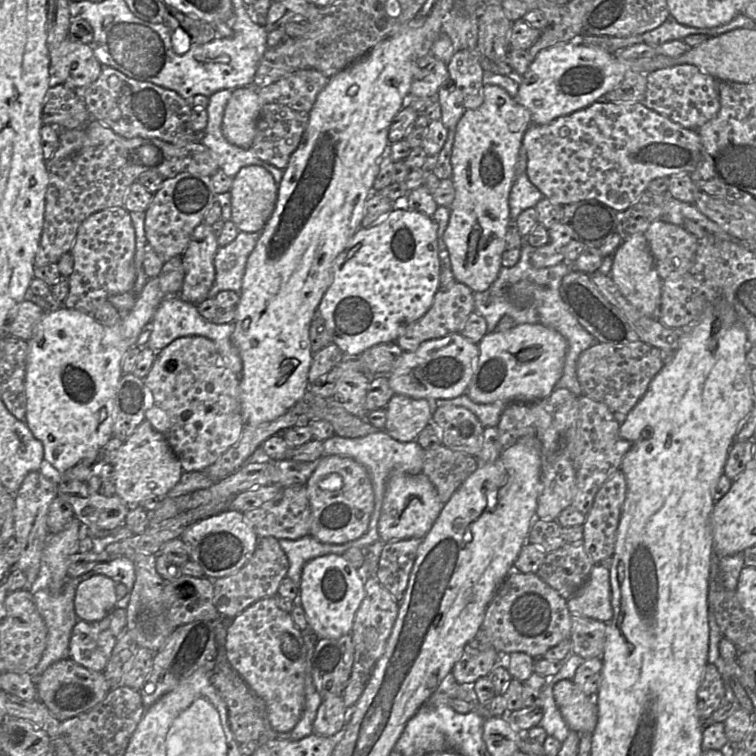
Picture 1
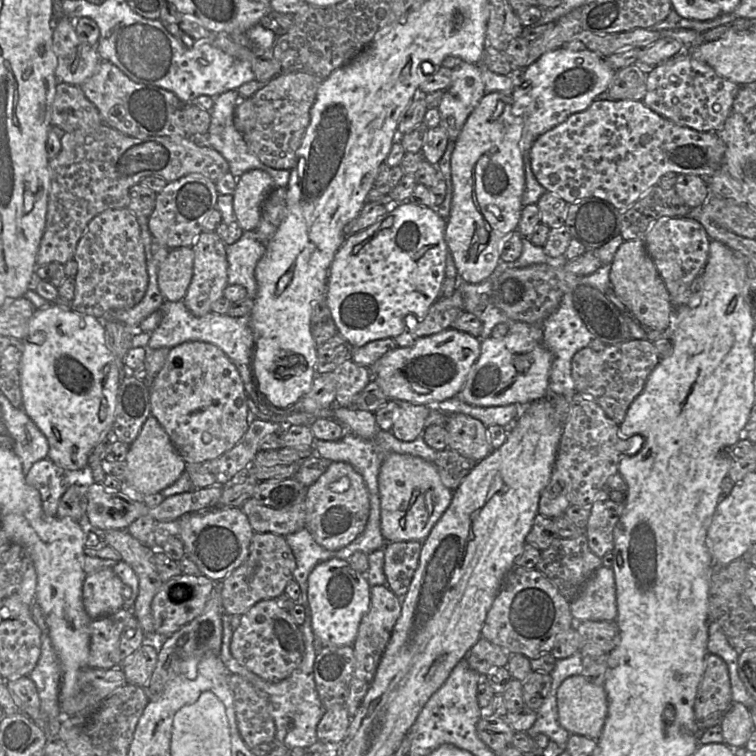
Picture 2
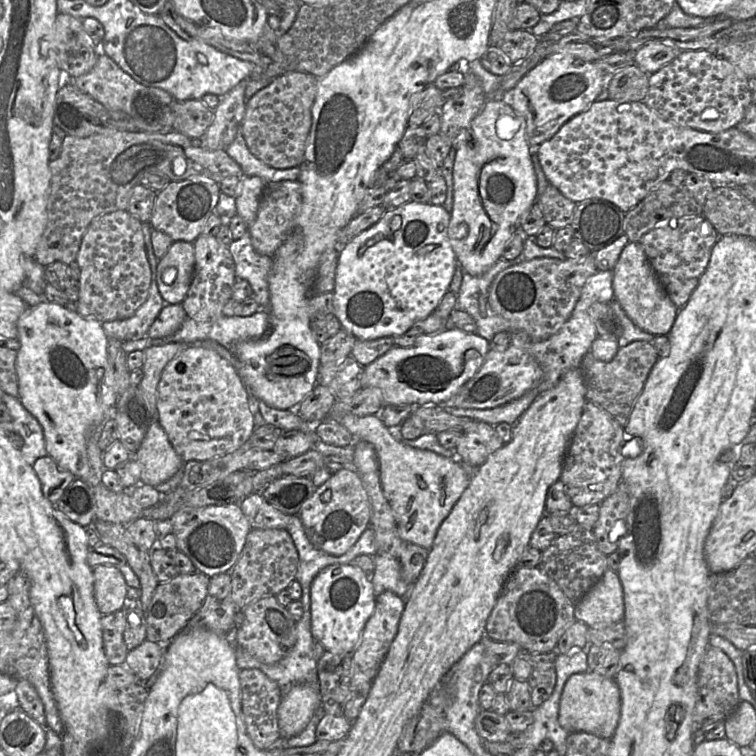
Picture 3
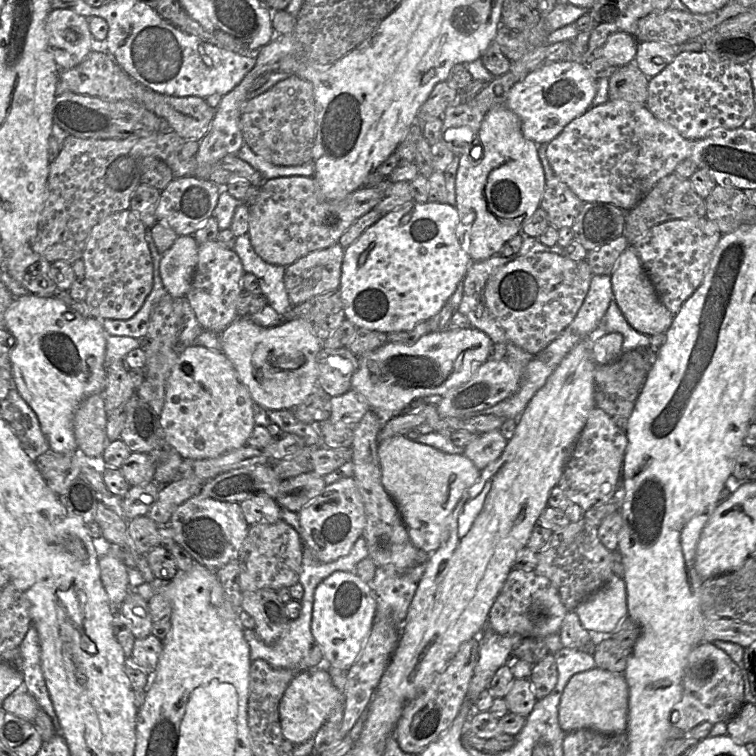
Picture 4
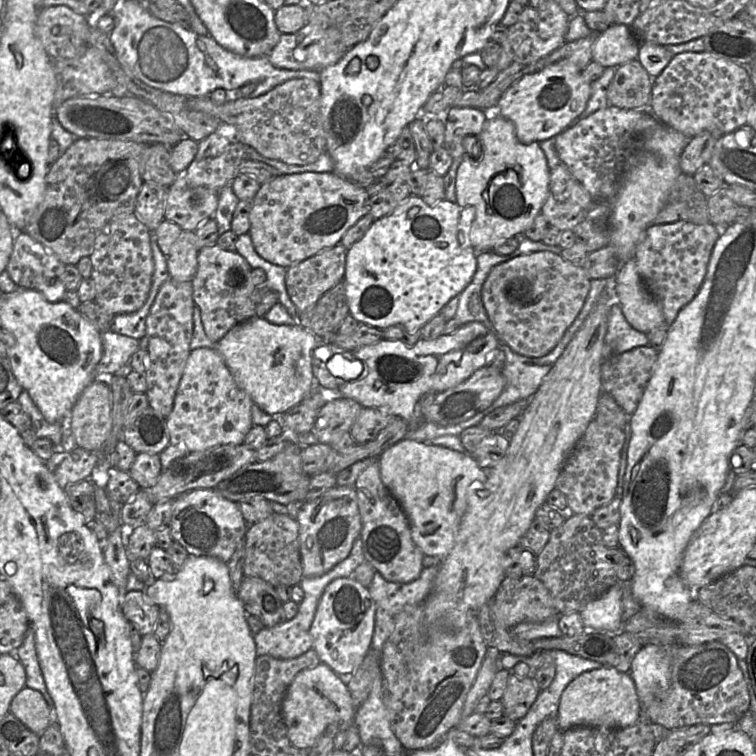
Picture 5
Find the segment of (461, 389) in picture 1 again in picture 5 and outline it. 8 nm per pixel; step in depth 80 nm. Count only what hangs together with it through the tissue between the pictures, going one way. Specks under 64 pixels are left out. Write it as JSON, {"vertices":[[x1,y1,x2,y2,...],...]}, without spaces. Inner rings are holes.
{"vertices":[[479,322,462,325,451,335,443,334,433,340,420,339,414,345,406,345,402,340,382,339,351,352,353,358,361,363,361,372,355,379,339,386,338,393,342,397,355,400,363,408,375,408,394,417,401,417,411,427,415,427,419,424,415,422,415,406,425,393,444,392,464,382,478,369,489,366,490,355,498,348,499,340,496,334]]}

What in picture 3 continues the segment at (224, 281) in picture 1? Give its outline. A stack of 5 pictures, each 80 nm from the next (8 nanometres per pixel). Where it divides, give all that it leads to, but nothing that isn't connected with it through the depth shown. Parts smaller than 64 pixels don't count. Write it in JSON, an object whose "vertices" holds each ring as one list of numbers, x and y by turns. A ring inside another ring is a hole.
{"vertices":[[249,231,228,246,235,262,237,279,247,280,253,290,253,296,260,309,269,308,268,278,273,266,273,258,261,255,252,246]]}

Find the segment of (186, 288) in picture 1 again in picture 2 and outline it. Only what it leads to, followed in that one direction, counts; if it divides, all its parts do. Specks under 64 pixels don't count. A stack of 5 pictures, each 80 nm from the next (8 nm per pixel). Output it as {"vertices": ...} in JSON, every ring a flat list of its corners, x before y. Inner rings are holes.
{"vertices":[[202,231,191,247,194,252,193,276,183,302,191,313,201,317,211,312,212,304,223,297,224,289,229,285,226,244,215,232]]}

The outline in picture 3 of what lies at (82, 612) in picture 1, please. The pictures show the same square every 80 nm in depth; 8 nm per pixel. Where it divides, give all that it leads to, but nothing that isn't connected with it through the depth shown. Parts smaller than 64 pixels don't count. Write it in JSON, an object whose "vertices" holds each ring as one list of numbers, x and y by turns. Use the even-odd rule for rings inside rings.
{"vertices":[[98,565,93,568,93,576,94,598,100,613,104,616,121,610,128,600,128,585,118,567]]}

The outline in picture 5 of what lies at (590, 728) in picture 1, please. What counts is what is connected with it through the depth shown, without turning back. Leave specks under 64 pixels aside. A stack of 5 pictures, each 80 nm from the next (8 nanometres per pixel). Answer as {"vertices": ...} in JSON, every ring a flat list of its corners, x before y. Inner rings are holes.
{"vertices":[[603,666,581,673,563,691,557,719,561,731,581,726,602,729,633,726,641,719,641,706,629,672,623,673,611,666]]}

